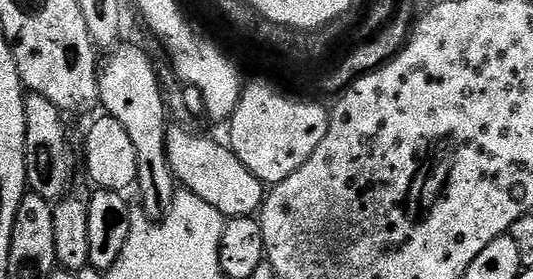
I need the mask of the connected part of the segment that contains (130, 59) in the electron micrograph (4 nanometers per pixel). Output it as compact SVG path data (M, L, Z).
M118 44L108 51L106 60L99 70L99 106L108 117L119 120L127 132L131 144L135 147L137 157L136 189L141 189L141 202L146 214L154 220L165 217L171 208L173 197L179 186L167 164L167 148L165 147L165 131L167 121L167 98L157 87L157 70L145 50L137 46Z

